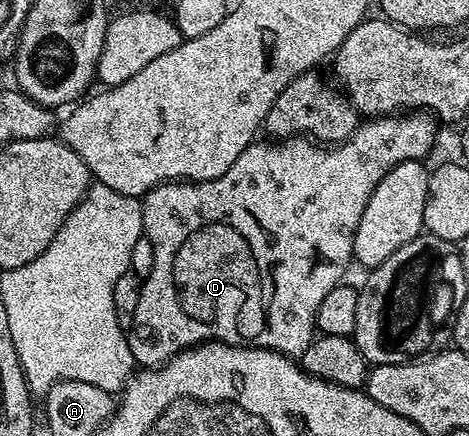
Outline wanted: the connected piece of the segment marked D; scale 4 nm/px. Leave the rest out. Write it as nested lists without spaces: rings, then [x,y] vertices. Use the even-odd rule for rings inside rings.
[[[410,110],[405,114],[391,114],[388,116],[380,116],[377,118],[367,119],[365,122],[359,123],[357,130],[343,140],[340,144],[333,146],[319,146],[313,139],[305,136],[291,136],[283,139],[281,142],[270,142],[274,144],[261,144],[255,142],[247,146],[244,154],[240,154],[240,158],[236,158],[236,162],[232,162],[232,166],[228,166],[228,170],[224,170],[224,174],[220,174],[220,178],[212,178],[211,180],[199,180],[197,182],[171,182],[169,184],[157,184],[151,192],[147,192],[141,197],[142,201],[142,230],[148,238],[148,242],[152,242],[152,270],[145,276],[140,290],[140,302],[136,306],[136,314],[132,318],[132,326],[128,329],[128,339],[130,349],[134,355],[135,365],[141,366],[146,370],[153,370],[167,364],[177,352],[183,352],[186,348],[195,348],[198,344],[208,344],[217,342],[219,344],[238,344],[241,348],[271,348],[273,352],[279,352],[291,358],[300,358],[304,354],[304,350],[308,350],[308,346],[316,338],[316,325],[318,323],[318,311],[320,310],[320,302],[324,302],[324,297],[328,295],[328,290],[332,290],[337,284],[343,283],[346,267],[352,264],[354,260],[354,239],[356,238],[356,230],[360,226],[360,214],[364,214],[364,206],[368,206],[368,198],[372,198],[372,190],[376,190],[376,186],[380,186],[380,178],[384,178],[384,174],[388,174],[388,170],[392,170],[400,162],[408,162],[409,160],[427,159],[426,155],[434,148],[434,124],[436,120],[433,115],[427,114],[422,110]]]

